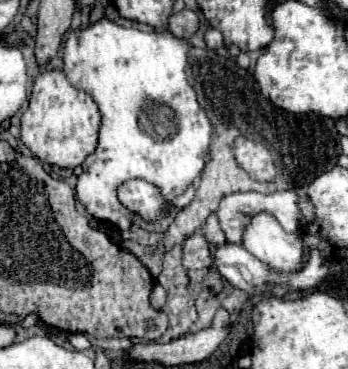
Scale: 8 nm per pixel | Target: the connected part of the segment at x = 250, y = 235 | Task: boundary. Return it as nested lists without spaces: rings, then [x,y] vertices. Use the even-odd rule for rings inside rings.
[[[258,212],[250,218],[242,234],[242,246],[274,270],[296,270],[302,266],[300,236],[286,232],[268,212]]]

